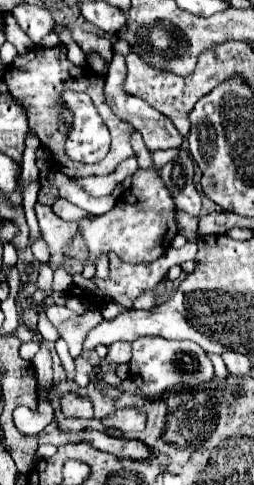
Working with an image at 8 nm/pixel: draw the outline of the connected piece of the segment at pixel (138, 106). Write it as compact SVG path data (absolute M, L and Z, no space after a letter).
M114 53L114 59L112 59L112 65L108 69L108 75L106 75L106 87L104 87L104 95L106 95L106 101L108 105L112 107L112 111L124 119L124 121L130 121L134 125L136 131L142 133L144 137L144 145L148 151L162 151L162 149L170 149L170 147L180 147L182 145L182 137L180 133L174 129L172 121L168 117L164 117L162 113L154 111L154 107L150 107L146 101L142 101L140 97L134 97L130 93L126 93L122 89L122 83L126 79L126 61L124 61L124 55L120 53Z

